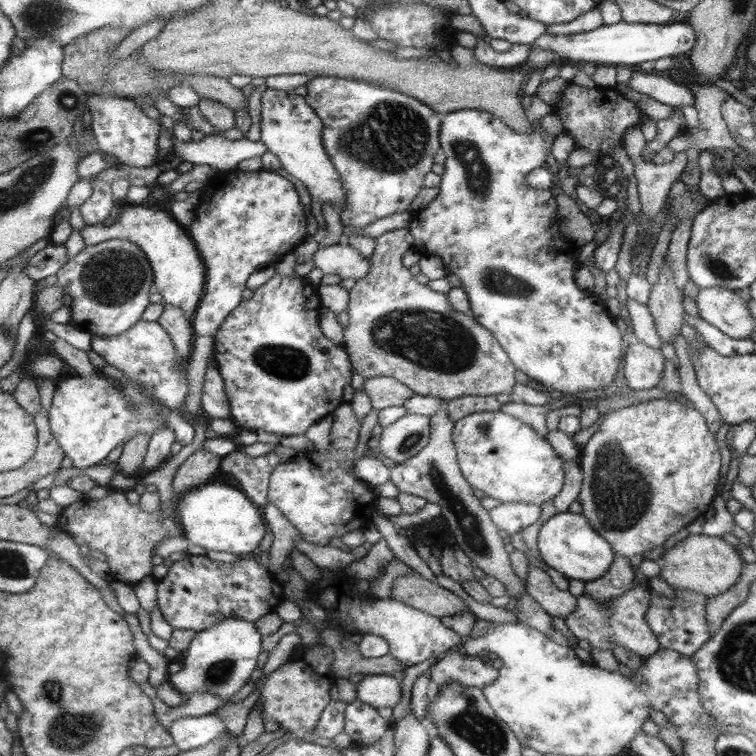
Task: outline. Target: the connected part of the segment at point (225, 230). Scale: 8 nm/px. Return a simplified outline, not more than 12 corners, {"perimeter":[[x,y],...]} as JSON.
{"perimeter":[[215,172],[187,228],[206,271],[213,335],[247,276],[306,236],[293,184]]}

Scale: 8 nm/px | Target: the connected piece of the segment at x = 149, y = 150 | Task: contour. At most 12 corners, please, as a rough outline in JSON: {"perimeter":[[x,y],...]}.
{"perimeter":[[87,95],[98,150],[155,161],[159,124],[127,98]]}

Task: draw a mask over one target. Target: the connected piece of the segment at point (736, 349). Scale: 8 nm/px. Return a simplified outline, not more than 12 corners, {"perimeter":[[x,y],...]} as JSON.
{"perimeter":[[685,313],[684,322],[721,356],[749,354],[751,339],[731,338]]}

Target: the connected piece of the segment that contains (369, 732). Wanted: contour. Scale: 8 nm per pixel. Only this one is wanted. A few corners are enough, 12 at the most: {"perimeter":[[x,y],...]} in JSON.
{"perimeter":[[368,703],[345,707],[343,734],[357,746],[373,744],[387,730]]}

